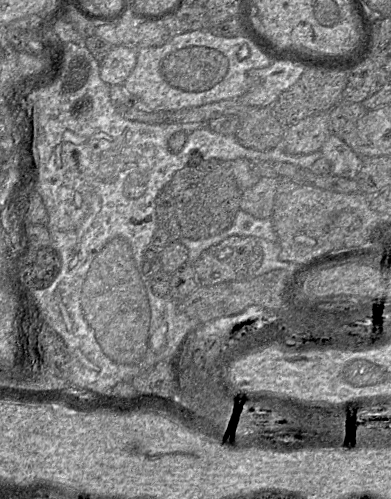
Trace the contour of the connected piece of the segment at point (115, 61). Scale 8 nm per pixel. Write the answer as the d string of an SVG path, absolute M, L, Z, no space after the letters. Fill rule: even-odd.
M124 45L113 46L100 63L100 77L108 85L122 85L136 65L137 50Z

